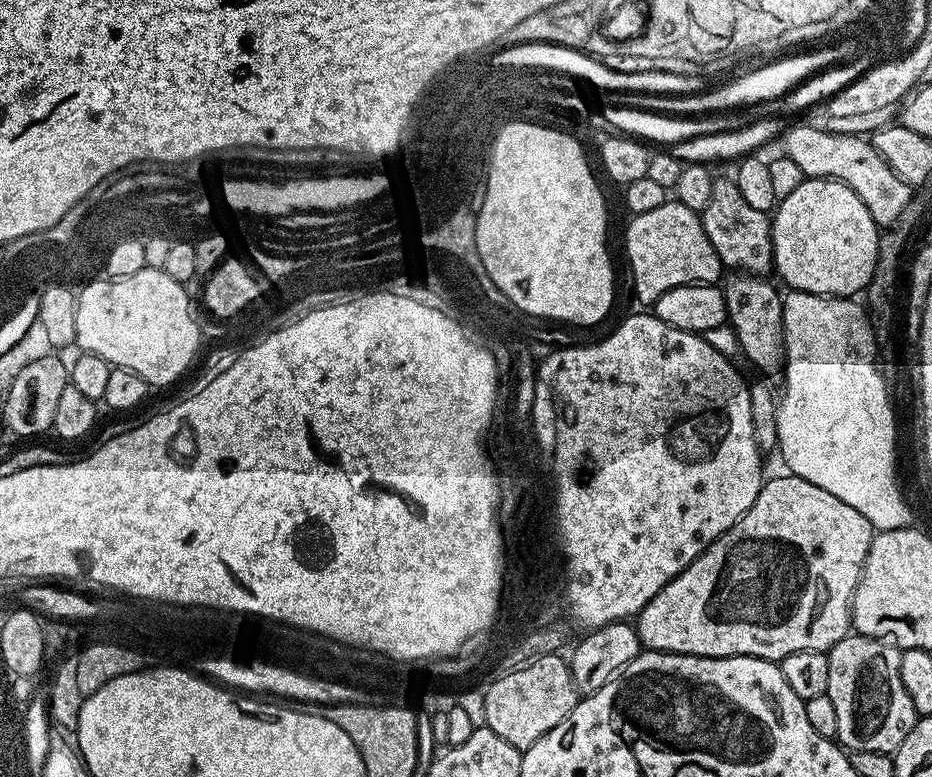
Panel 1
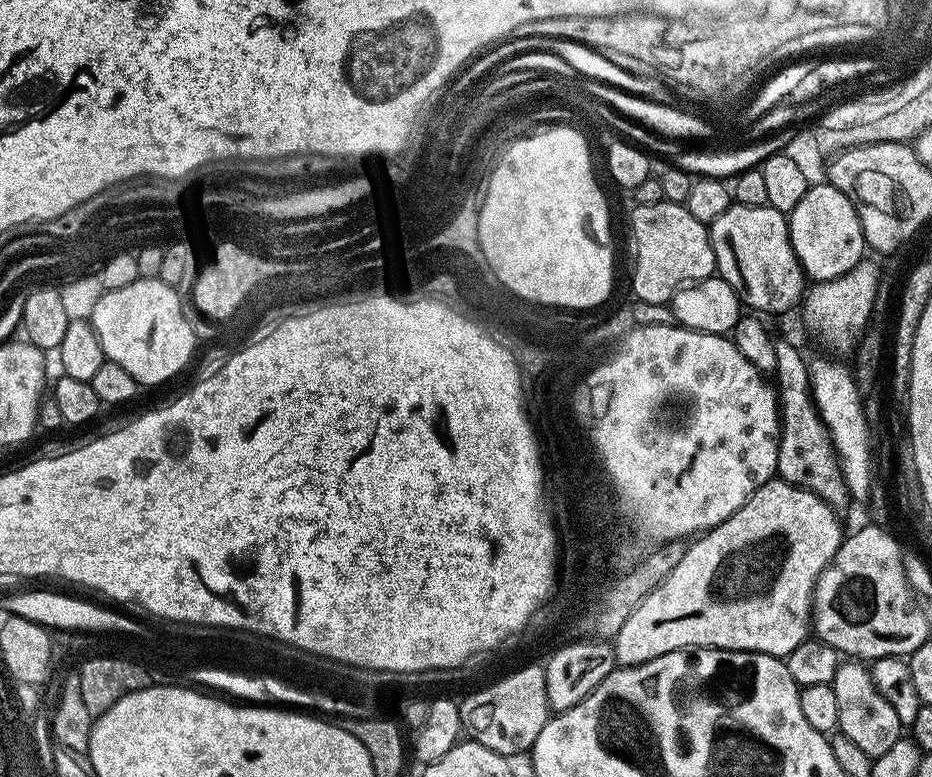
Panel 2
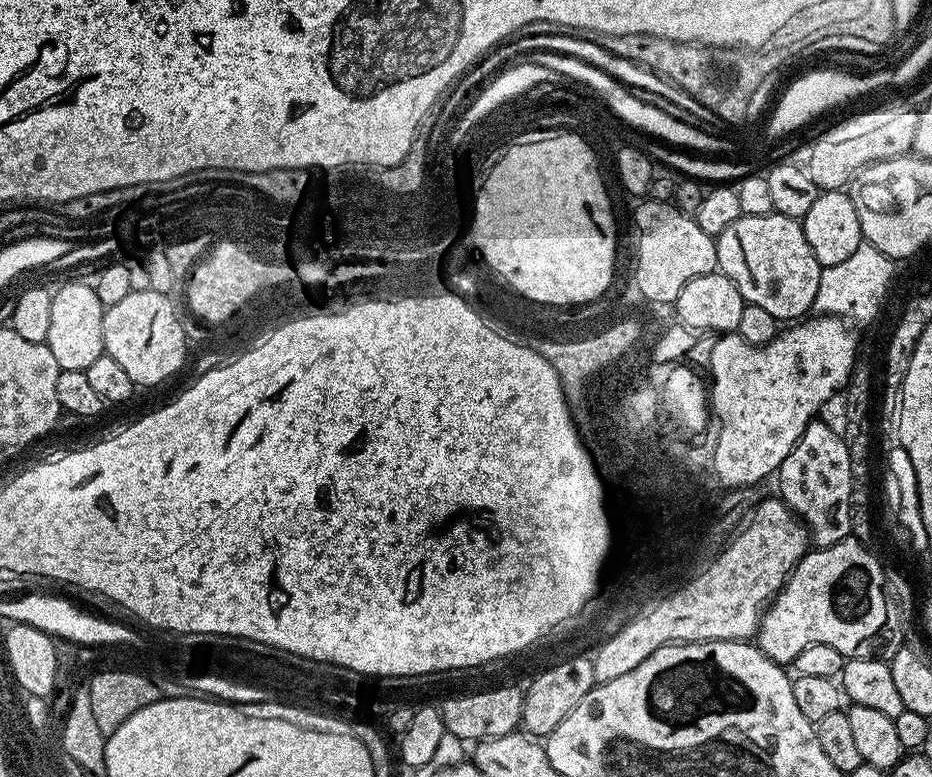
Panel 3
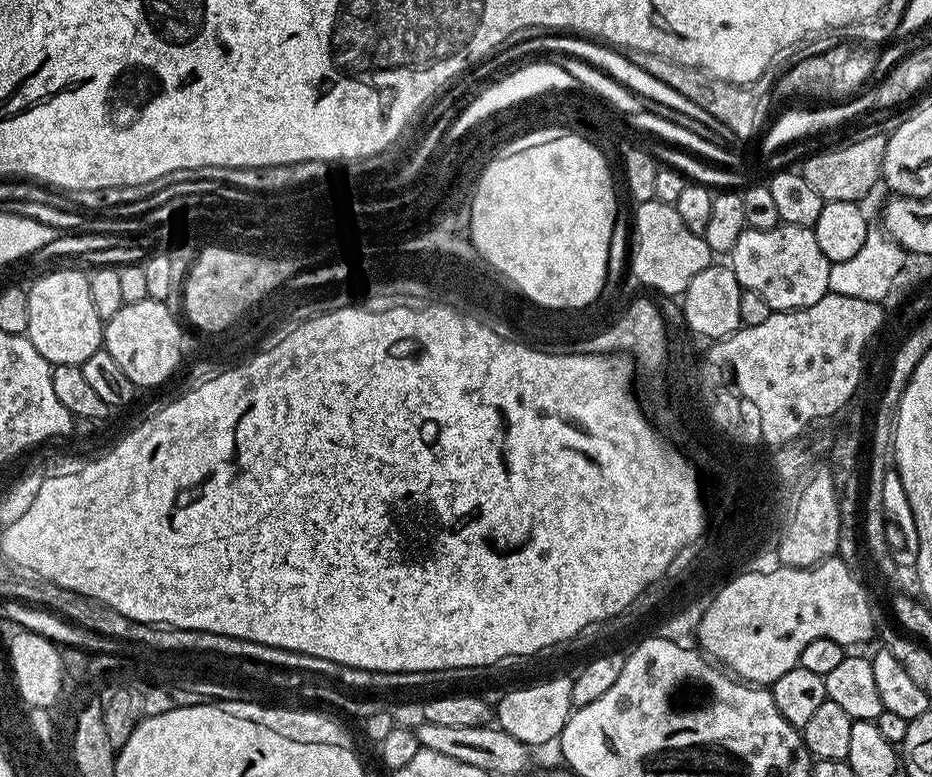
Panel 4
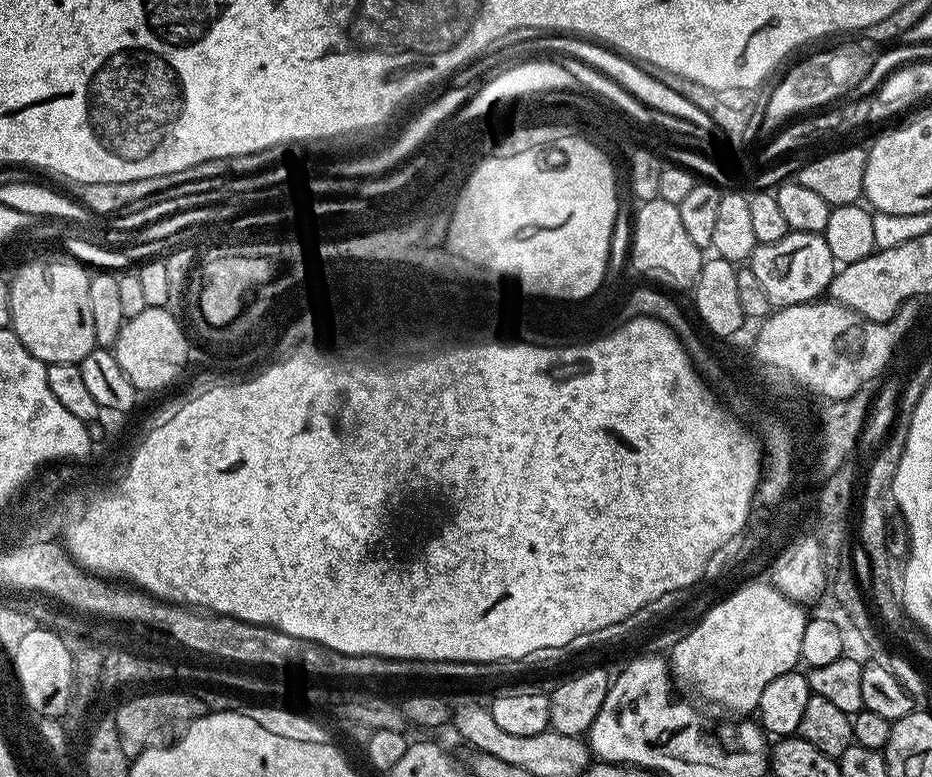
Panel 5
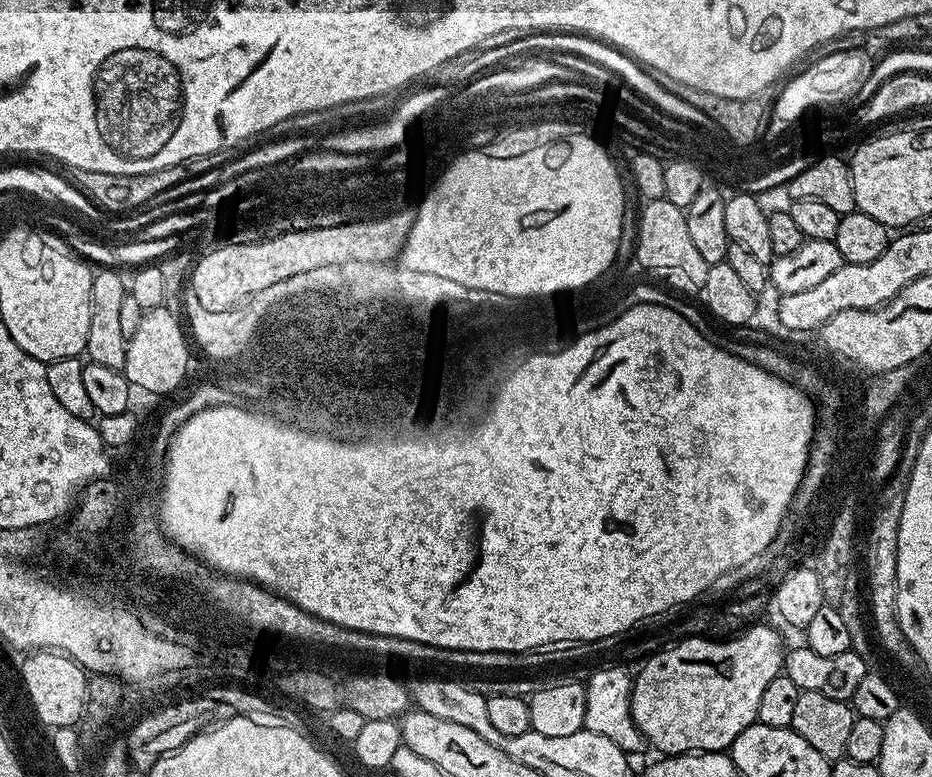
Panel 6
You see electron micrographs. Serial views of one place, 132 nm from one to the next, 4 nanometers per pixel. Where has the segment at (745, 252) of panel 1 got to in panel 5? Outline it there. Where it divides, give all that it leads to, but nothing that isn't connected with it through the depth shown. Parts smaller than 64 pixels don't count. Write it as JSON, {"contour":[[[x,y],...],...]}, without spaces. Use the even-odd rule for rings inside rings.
{"contour":[[[791,230],[786,238],[778,238],[778,242],[757,244],[750,267],[758,277],[766,298],[770,298],[773,309],[810,304],[821,299],[838,271],[836,259],[834,254],[830,254],[824,235]]]}

